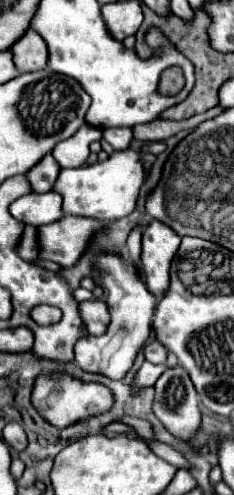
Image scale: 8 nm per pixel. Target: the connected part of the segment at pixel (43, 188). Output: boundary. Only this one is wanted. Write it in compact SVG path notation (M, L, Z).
M46 155L38 165L34 165L26 173L26 179L32 185L34 193L46 193L52 189L52 183L56 181L58 173L60 173L60 165L54 161L52 155Z

